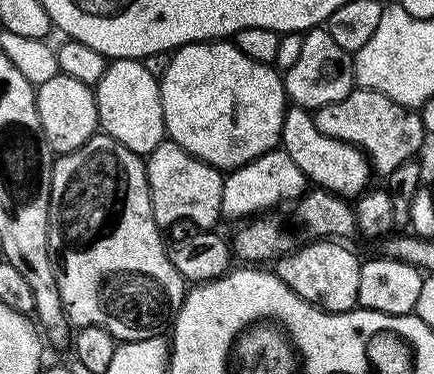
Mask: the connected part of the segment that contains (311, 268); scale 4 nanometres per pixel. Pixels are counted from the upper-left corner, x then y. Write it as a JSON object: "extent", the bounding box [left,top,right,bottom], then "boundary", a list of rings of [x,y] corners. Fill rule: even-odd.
{"extent":[273,240,362,314],"boundary":[[[310,240],[302,247],[291,249],[289,254],[277,259],[273,263],[273,273],[277,274],[296,296],[308,300],[313,306],[318,306],[321,310],[329,310],[331,314],[342,314],[346,310],[355,309],[359,305],[358,293],[360,292],[360,274],[362,262],[346,246],[341,246],[338,240]]]}

